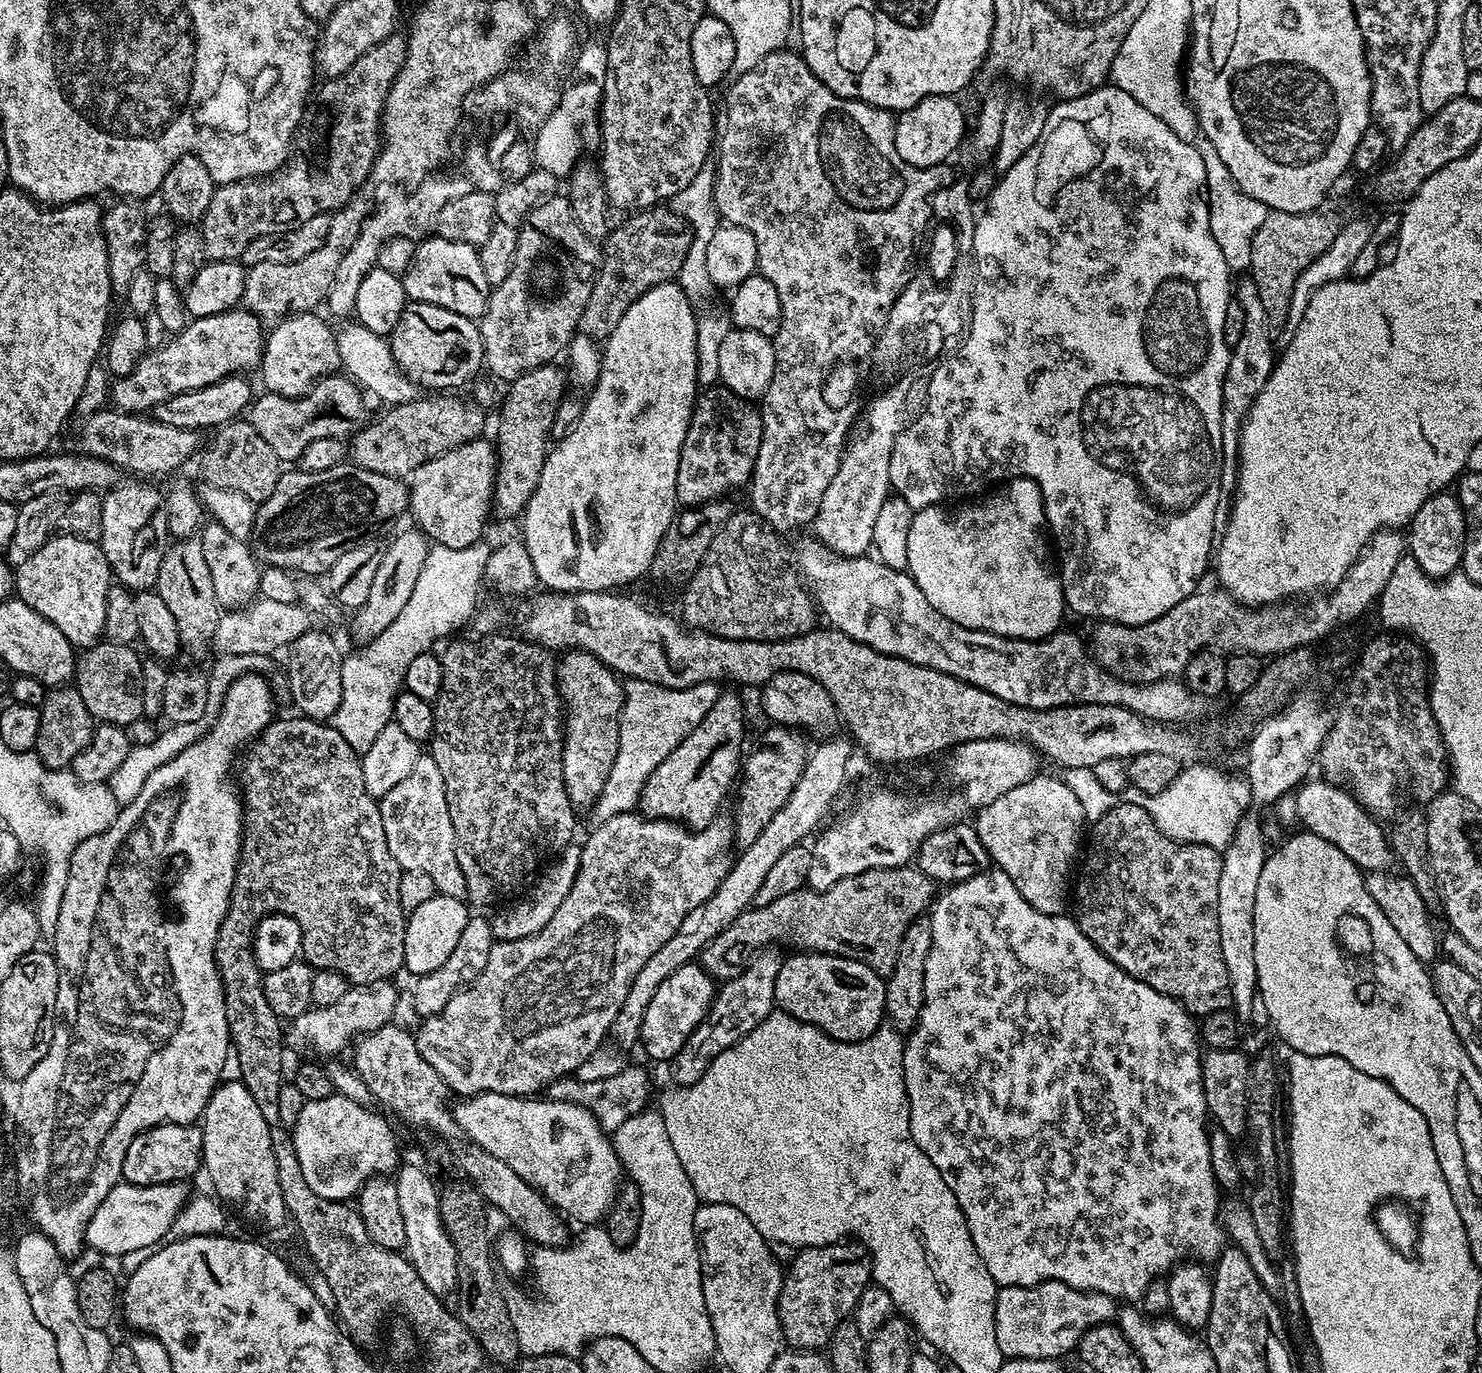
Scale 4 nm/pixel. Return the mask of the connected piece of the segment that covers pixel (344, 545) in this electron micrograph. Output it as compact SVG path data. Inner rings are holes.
M341 462L333 468L317 472L284 470L278 478L278 486L274 486L274 494L259 501L250 547L256 553L256 559L261 565L287 568L293 574L301 574L300 572L324 574L347 548L369 535L367 530L362 530L366 520L386 518L391 521L392 510L402 510L405 504L406 484L403 479L386 474L374 474L374 470L359 468L357 464L351 462Z

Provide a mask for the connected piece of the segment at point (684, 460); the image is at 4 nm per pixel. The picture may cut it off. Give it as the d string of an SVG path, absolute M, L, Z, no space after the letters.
M717 386L718 388L708 388L699 393L696 397L696 404L692 407L692 417L690 418L690 426L686 430L686 442L682 442L682 450L680 451L680 461L678 462L678 482L676 483L676 499L684 508L697 508L699 504L711 504L712 501L727 497L728 492L732 492L735 488L740 488L749 483L752 479L752 471L756 465L758 458L758 446L762 446L762 418L760 417L760 409L751 399L744 399L734 393L725 386Z

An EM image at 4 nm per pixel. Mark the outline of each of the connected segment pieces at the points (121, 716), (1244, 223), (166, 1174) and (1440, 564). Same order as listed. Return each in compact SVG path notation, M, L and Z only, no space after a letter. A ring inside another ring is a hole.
M97 642L77 659L74 687L82 694L86 710L101 724L129 726L144 716L142 702L142 656L135 647L111 642Z
M1201 139L1197 143L1197 148L1202 162L1205 163L1206 186L1208 187L1206 195L1212 233L1216 235L1216 241L1222 250L1222 258L1226 258L1226 266L1236 273L1242 268L1249 267L1252 239L1254 234L1258 234L1258 226L1266 222L1270 210L1262 202L1258 202L1258 198L1250 198L1250 194L1246 194L1246 190L1242 190L1238 182L1234 182L1230 170L1217 154L1212 142Z
M159 1124L130 1142L126 1158L122 1162L123 1179L129 1184L158 1186L187 1181L202 1168L203 1130L196 1124Z
M1455 491L1435 492L1414 514L1406 528L1406 552L1413 556L1418 566L1434 580L1451 576L1464 562L1464 539L1466 538L1466 518L1460 497Z

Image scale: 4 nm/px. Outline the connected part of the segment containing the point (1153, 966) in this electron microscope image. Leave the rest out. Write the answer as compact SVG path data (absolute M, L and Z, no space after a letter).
M1113 803L1091 825L1090 831L1086 836L1086 847L1082 852L1082 863L1078 868L1078 875L1074 880L1074 896L1076 892L1076 912L1074 919L1080 925L1081 930L1091 938L1099 941L1100 932L1104 935L1107 945L1106 951L1124 971L1129 972L1131 976L1137 976L1142 982L1146 982L1154 990L1166 994L1170 998L1179 1000L1190 1012L1197 1017L1206 1018L1211 1012L1223 1012L1232 1003L1231 990L1228 985L1228 976L1226 963L1222 956L1222 941L1219 937L1219 920L1218 920L1218 882L1222 875L1223 858L1221 849L1211 848L1202 844L1186 844L1172 837L1160 829L1156 822L1155 815L1148 812L1140 804L1119 804Z

